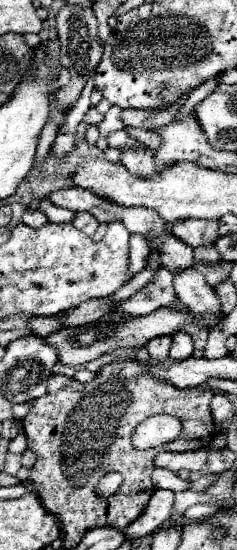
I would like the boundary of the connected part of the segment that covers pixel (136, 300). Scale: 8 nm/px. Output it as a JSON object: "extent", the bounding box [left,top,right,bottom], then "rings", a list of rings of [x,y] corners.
{"extent":[120,266,176,316],"rings":[[[164,266],[158,270],[158,276],[148,282],[142,290],[138,290],[134,296],[126,298],[124,304],[120,306],[120,312],[130,314],[130,316],[144,316],[154,312],[156,308],[170,306],[176,302],[176,292],[172,288],[172,276]]]}

